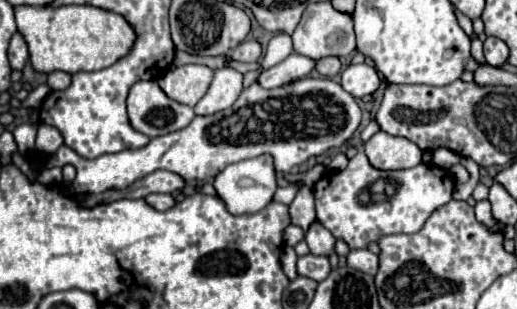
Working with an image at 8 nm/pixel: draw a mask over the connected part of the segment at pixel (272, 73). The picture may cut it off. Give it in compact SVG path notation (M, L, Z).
M291 53L285 61L281 61L279 65L267 69L265 73L261 73L257 77L257 81L261 83L261 87L265 89L273 89L273 87L281 87L289 81L295 79L303 79L307 77L311 71L315 69L315 61L311 57L303 57L297 53Z

